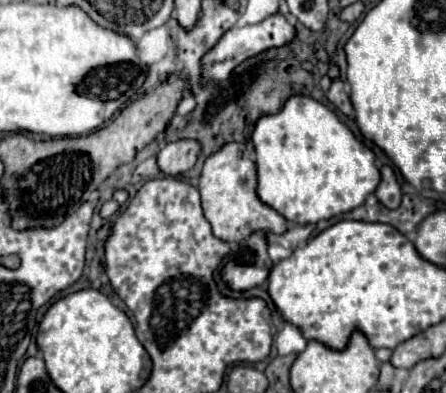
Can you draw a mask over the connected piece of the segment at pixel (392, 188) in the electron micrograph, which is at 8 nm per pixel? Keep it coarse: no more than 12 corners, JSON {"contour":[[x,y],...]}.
{"contour":[[391,167],[381,169],[375,197],[387,209],[401,203],[399,187]]}

